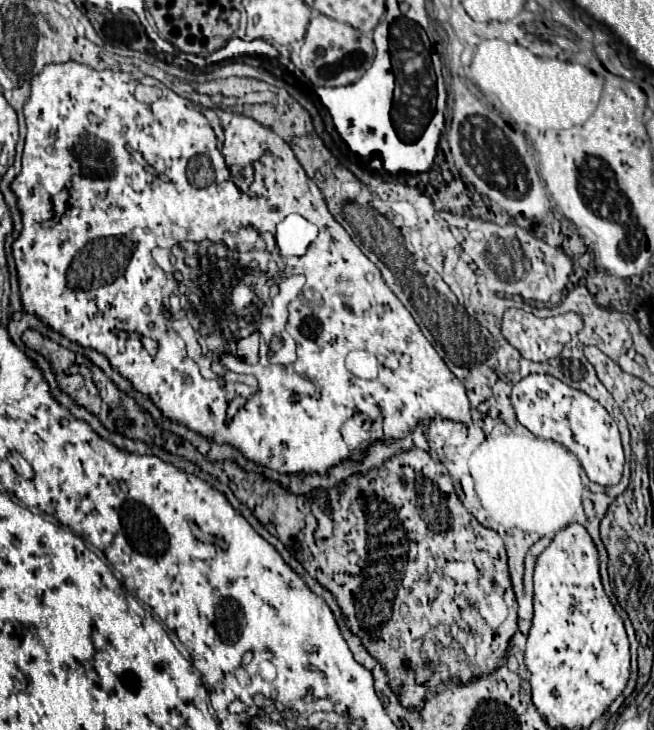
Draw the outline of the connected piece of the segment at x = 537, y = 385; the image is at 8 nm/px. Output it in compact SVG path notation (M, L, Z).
M532 373L512 387L511 402L518 421L536 437L554 439L574 453L588 479L603 487L616 485L622 477L624 451L618 425L608 411L580 389L568 387L560 379L546 373Z

